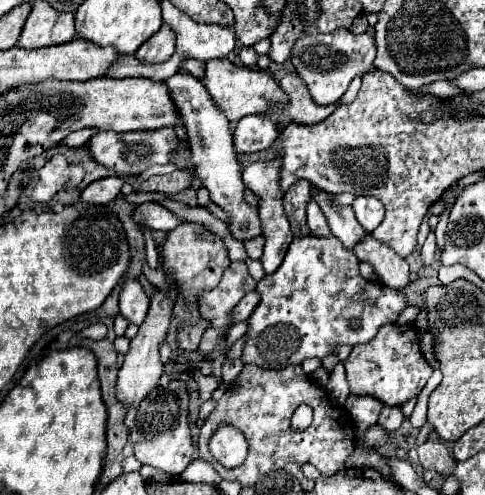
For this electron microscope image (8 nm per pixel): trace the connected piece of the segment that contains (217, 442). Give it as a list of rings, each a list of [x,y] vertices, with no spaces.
[[[219,425],[209,439],[211,455],[227,469],[239,467],[247,457],[247,439],[233,425]]]

